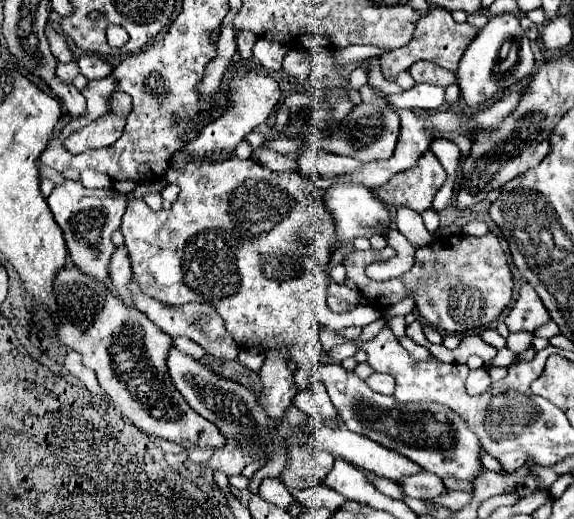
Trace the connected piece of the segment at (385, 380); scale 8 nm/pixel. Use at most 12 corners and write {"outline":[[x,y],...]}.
{"outline":[[373,373],[365,383],[373,391],[393,395],[393,377]]}

